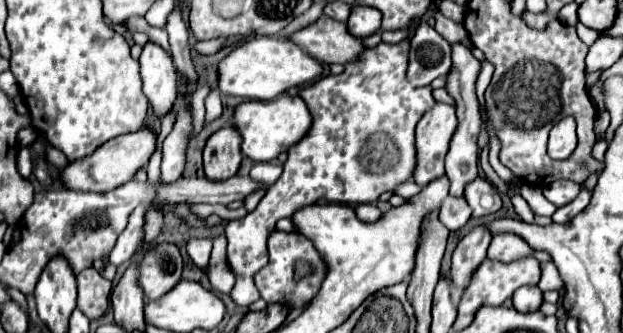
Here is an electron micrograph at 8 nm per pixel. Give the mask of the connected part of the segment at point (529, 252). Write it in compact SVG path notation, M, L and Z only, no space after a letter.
M515 235L493 237L487 257L493 261L501 261L501 263L511 263L521 257L535 257L535 259L539 259L539 262L551 260L546 251L533 251L527 243L523 243L521 237L515 237Z

